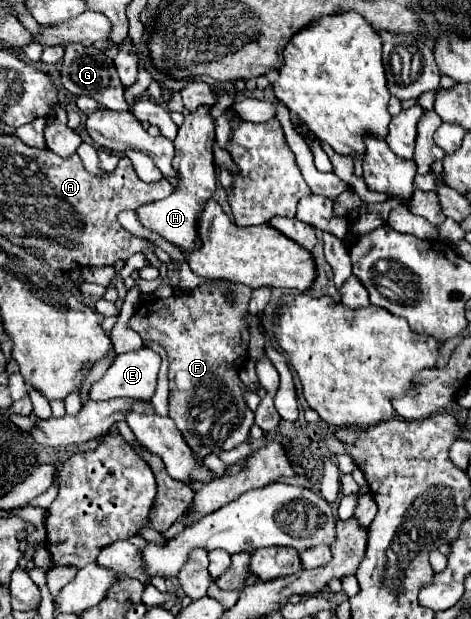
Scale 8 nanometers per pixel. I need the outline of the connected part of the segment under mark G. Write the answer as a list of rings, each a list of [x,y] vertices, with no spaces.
[[[70,44],[64,50],[66,54],[64,54],[64,64],[60,66],[60,80],[68,92],[76,96],[90,96],[108,110],[128,110],[130,112],[130,106],[124,100],[124,86],[120,84],[120,78],[114,68],[114,60],[108,58],[106,52],[94,46],[82,46],[82,44]]]

